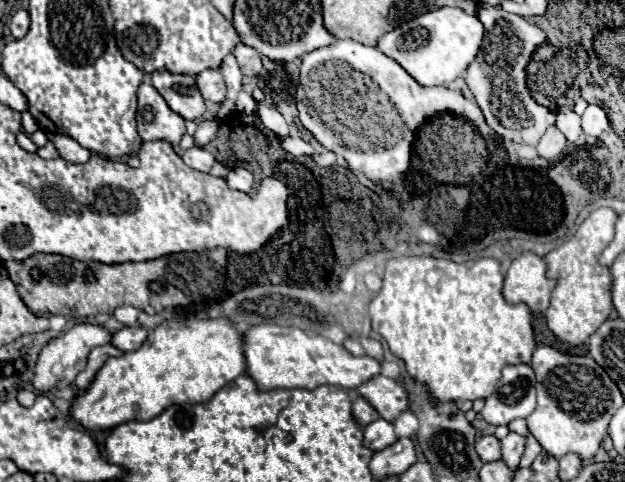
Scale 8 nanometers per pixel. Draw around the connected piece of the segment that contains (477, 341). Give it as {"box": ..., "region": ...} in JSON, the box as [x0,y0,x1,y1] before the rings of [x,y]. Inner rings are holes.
{"box":[370,256,536,402],"region":[[[400,256],[386,264],[384,286],[370,302],[372,330],[386,342],[392,354],[406,362],[406,370],[424,382],[436,402],[442,400],[478,400],[494,392],[506,364],[530,362],[536,348],[532,314],[526,304],[508,304],[502,296],[504,274],[500,260],[478,258],[468,262],[452,262],[432,256]]]}

